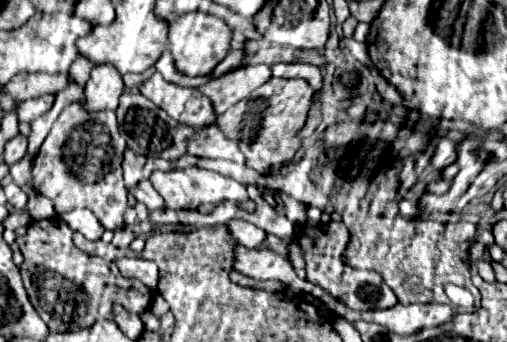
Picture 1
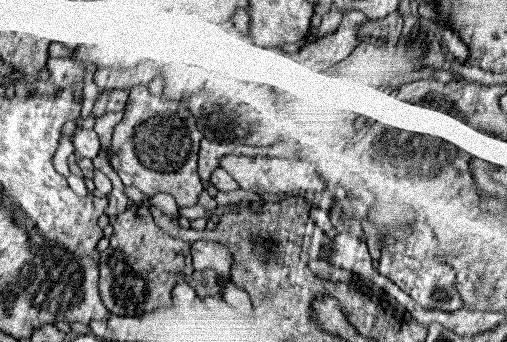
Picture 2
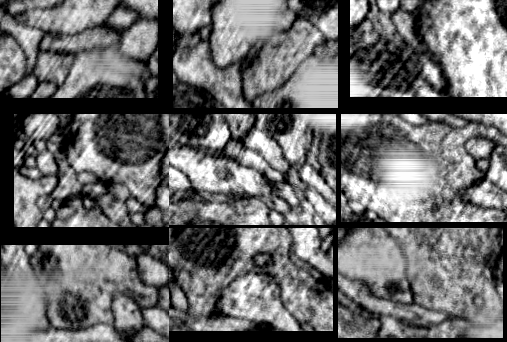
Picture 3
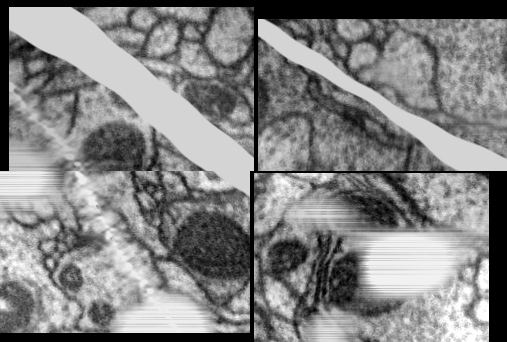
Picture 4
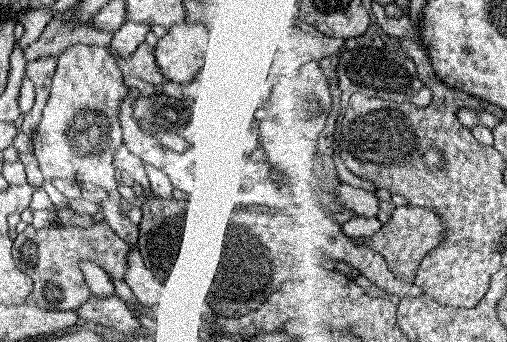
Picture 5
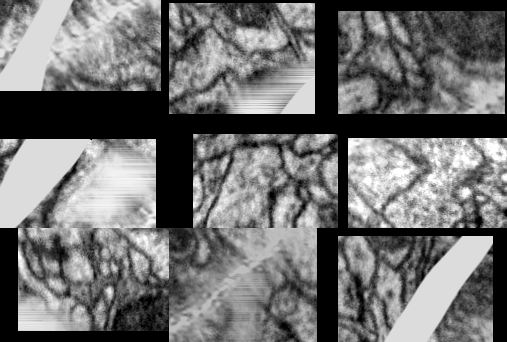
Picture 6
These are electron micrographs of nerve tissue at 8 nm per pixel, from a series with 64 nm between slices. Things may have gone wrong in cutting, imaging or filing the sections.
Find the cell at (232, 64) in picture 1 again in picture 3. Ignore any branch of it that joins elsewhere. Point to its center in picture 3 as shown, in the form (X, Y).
(285, 19)

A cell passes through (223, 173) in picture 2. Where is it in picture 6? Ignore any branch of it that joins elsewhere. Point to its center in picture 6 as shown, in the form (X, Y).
(140, 267)

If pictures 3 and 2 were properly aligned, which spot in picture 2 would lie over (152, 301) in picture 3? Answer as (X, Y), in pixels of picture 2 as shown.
(209, 286)

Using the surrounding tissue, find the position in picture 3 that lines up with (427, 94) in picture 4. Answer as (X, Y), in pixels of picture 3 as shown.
(402, 286)

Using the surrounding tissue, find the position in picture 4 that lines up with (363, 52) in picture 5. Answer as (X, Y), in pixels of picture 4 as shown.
(341, 195)

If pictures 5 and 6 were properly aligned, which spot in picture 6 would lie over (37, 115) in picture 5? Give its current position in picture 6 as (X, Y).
(201, 217)

